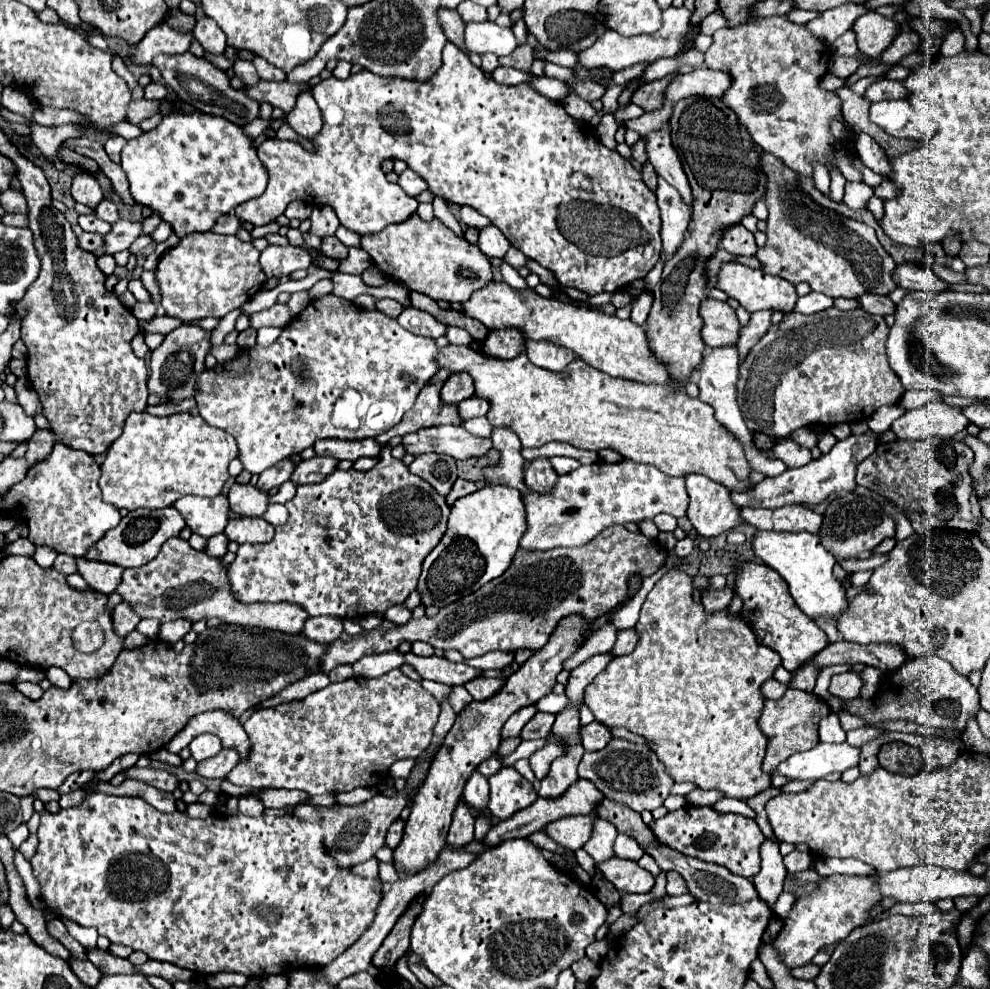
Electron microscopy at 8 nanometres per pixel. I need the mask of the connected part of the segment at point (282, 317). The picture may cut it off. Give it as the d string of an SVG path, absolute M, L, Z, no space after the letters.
M276 303L270 309L264 309L260 313L250 315L250 327L262 329L262 327L284 327L290 321L290 311L286 305Z

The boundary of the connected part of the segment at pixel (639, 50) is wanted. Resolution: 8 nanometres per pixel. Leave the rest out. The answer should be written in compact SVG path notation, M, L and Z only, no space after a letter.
M668 7L662 13L660 31L656 31L652 35L634 35L634 37L624 37L618 31L608 31L592 47L578 53L578 57L580 57L582 67L590 67L590 69L608 67L610 71L620 71L620 69L628 69L638 63L654 63L662 57L674 57L674 55L682 53L686 49L686 37L692 33L700 33L700 31L696 27L692 27L690 11L686 7L678 7L678 9Z

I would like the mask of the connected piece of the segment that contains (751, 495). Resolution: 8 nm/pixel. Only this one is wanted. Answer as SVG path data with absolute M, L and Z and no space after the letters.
M868 431L864 435L850 435L848 439L838 441L828 455L812 459L804 467L786 469L778 477L766 477L764 481L760 481L758 485L754 485L748 491L742 491L742 493L730 491L730 499L738 507L768 507L768 509L776 509L776 507L784 507L788 503L796 503L796 505L810 503L810 505L816 505L816 503L822 503L828 495L832 495L836 491L854 491L858 459L864 461L876 449L876 437L878 435L872 433L872 431Z

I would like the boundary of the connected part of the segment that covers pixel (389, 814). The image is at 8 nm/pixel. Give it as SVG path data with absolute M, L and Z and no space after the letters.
M442 701L442 711L440 711L440 717L438 717L438 723L434 727L434 739L432 739L432 745L428 747L428 751L416 761L416 767L412 769L408 781L406 781L406 789L400 791L398 795L394 797L386 797L386 795L376 795L372 797L370 801L364 801L360 805L332 805L332 807L318 807L318 805L310 805L310 803L300 803L300 805L294 805L292 807L292 817L296 819L304 819L304 821L310 821L310 823L320 823L322 821L322 829L326 831L326 837L324 837L324 849L330 857L336 859L338 867L344 867L344 869L350 869L354 867L356 863L364 863L368 859L372 859L376 855L376 851L384 845L384 839L386 839L386 833L388 833L388 827L392 821L396 821L402 813L402 809L408 805L408 791L412 791L414 787L422 785L422 781L426 779L426 771L428 771L428 755L444 741L446 733L450 731L450 727L454 725L454 719L456 719L456 713L452 711L452 707Z

